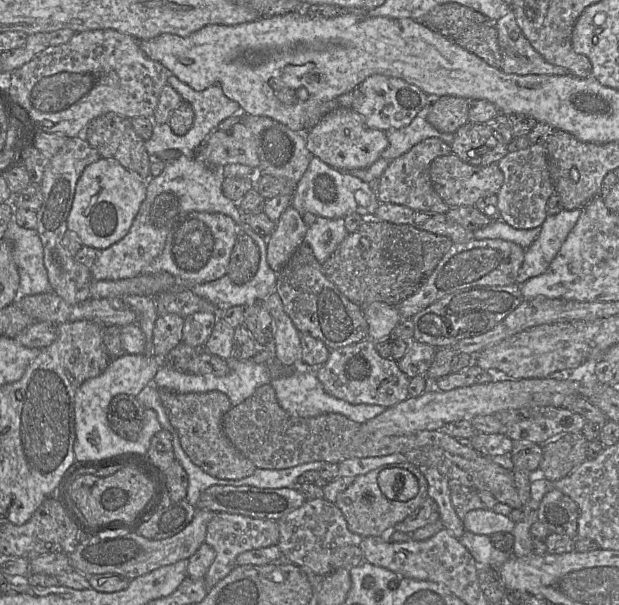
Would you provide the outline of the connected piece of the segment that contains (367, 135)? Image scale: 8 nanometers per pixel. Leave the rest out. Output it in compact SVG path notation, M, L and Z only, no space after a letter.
M338 107L324 115L305 132L305 140L312 156L341 171L369 167L388 146L384 131L368 127L362 115L346 107Z

